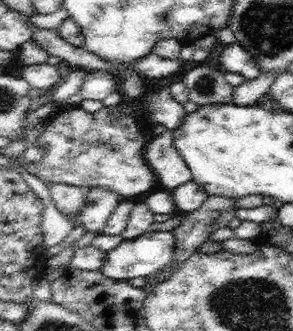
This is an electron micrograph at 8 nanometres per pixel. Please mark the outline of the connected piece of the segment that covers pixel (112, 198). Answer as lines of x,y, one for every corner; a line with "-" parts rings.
106,187
84,188
88,193
88,204
82,208
78,220
87,231
102,233
116,213
117,207
126,201
120,192

